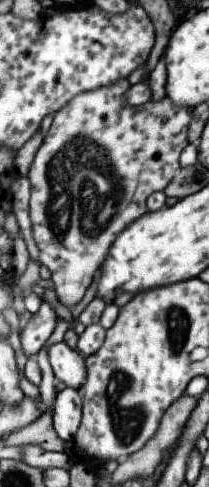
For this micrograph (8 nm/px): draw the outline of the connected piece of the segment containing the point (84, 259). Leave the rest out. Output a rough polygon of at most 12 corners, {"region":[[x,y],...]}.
{"region":[[73,96],[32,161],[58,301],[81,302],[163,191],[192,109]]}

